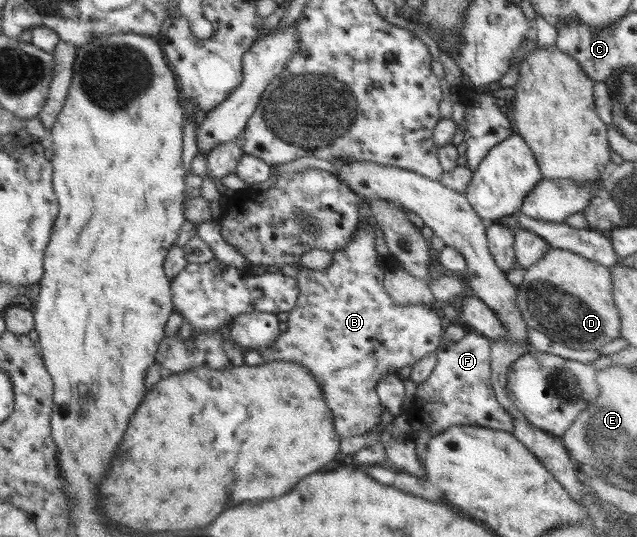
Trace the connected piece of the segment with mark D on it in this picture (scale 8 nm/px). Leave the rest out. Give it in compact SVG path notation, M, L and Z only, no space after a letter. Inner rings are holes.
M549 246L543 256L524 271L514 302L528 327L571 349L595 350L620 337L608 269L564 249Z

